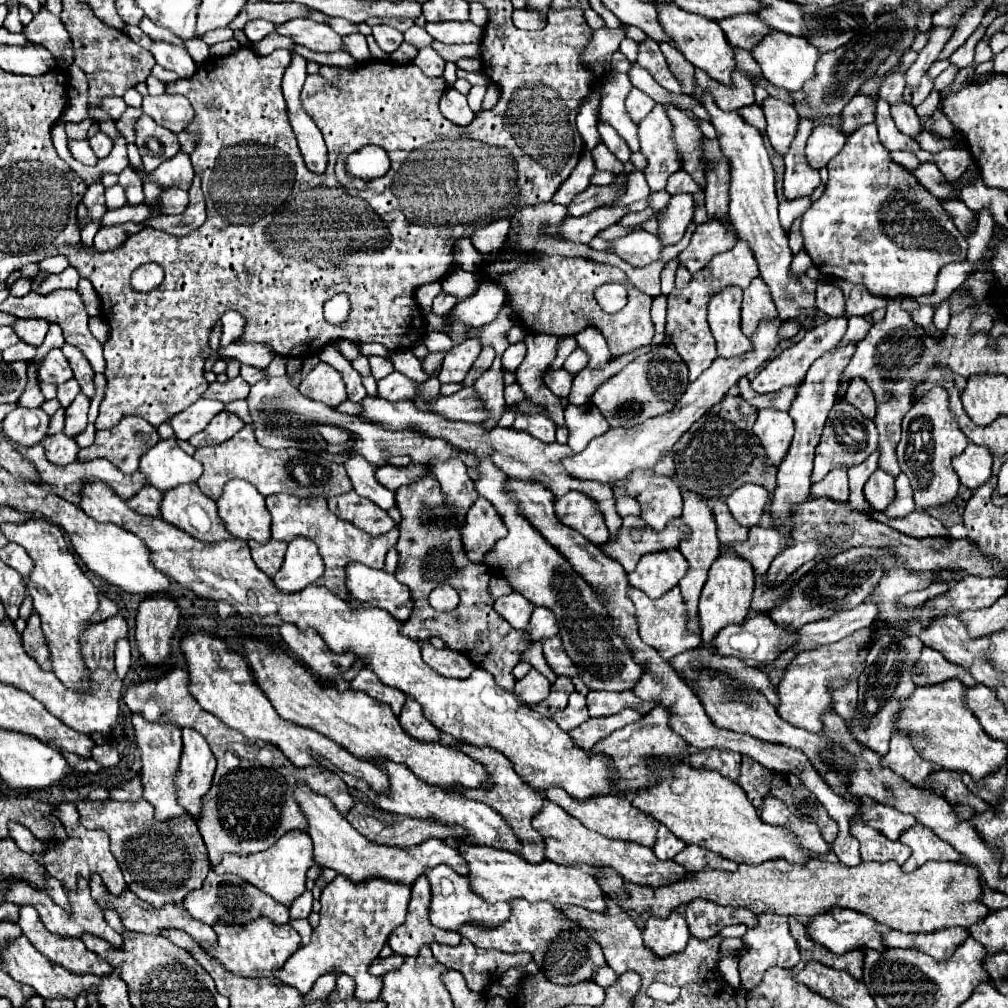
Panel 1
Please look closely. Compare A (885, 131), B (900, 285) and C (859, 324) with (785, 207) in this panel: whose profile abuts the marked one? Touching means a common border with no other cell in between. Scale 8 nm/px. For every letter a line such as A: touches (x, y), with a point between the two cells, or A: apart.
A: apart
B: touches (805, 210)
C: apart

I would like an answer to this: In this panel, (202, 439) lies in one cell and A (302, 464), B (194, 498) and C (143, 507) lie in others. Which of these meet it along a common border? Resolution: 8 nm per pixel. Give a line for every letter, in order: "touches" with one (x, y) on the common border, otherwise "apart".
A: touches (222, 441)
B: apart
C: apart

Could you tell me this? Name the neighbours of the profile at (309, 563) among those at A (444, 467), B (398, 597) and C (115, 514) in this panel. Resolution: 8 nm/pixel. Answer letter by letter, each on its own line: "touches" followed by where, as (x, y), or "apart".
A: apart
B: apart
C: touches (292, 591)

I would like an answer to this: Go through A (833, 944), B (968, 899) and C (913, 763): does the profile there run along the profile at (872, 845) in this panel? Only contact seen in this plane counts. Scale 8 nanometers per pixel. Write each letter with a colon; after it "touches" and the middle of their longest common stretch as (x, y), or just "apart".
A: apart
B: touches (882, 862)
C: apart

